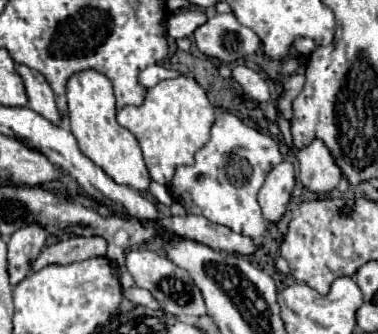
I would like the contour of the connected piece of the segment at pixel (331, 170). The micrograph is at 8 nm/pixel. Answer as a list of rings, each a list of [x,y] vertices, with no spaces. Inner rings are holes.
[[[279,118],[279,130],[285,138],[285,144],[295,152],[295,156],[299,160],[301,184],[315,194],[331,192],[341,182],[343,174],[341,174],[341,168],[337,166],[333,154],[325,146],[325,142],[315,138],[311,144],[303,146],[303,148],[295,148],[291,132],[289,132],[289,124],[285,118]]]

